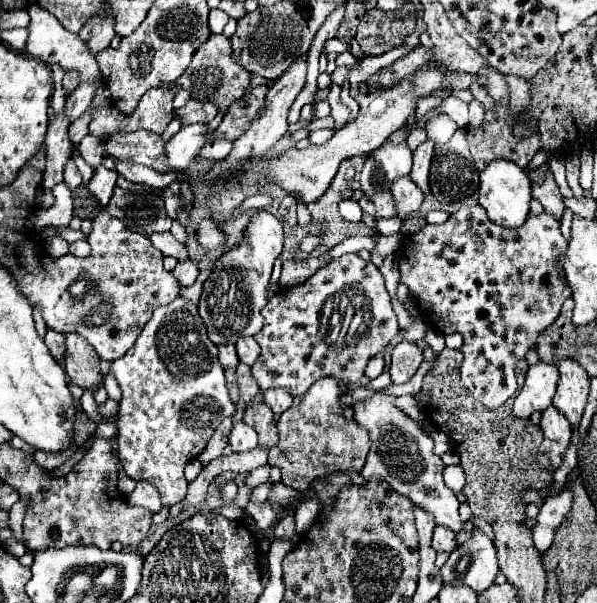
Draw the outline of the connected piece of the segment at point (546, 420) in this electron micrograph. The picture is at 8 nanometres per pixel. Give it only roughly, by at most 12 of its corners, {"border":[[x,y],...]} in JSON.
{"border":[[554,406],[542,412],[544,440],[536,460],[548,472],[562,466],[572,426]]}

